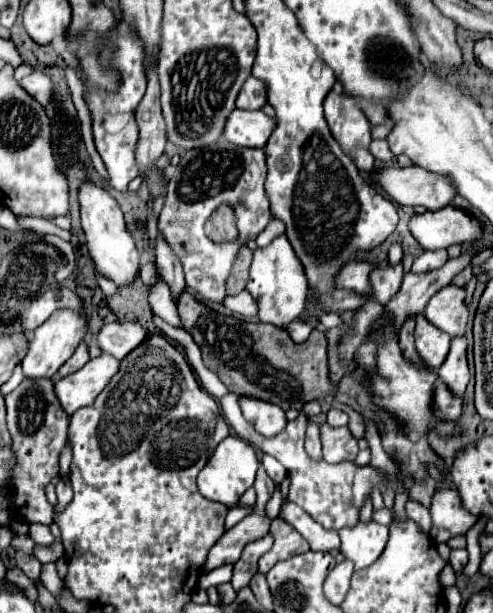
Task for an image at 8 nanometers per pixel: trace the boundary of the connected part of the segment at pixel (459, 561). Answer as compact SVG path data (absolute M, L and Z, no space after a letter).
M452 550L448 562L452 564L454 572L462 572L462 568L464 568L466 562L468 562L468 552L466 552L466 550Z

